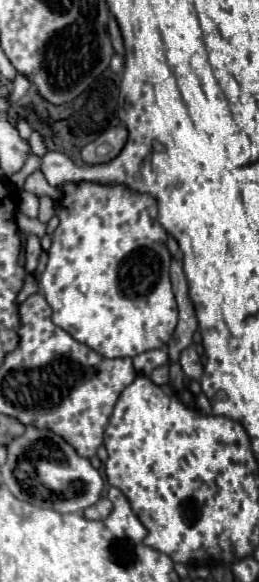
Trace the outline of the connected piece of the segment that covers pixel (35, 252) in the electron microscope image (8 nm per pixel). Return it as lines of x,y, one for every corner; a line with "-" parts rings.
34,235
28,236
24,246
24,253
25,269
31,273
36,269
39,257
42,253
40,239

